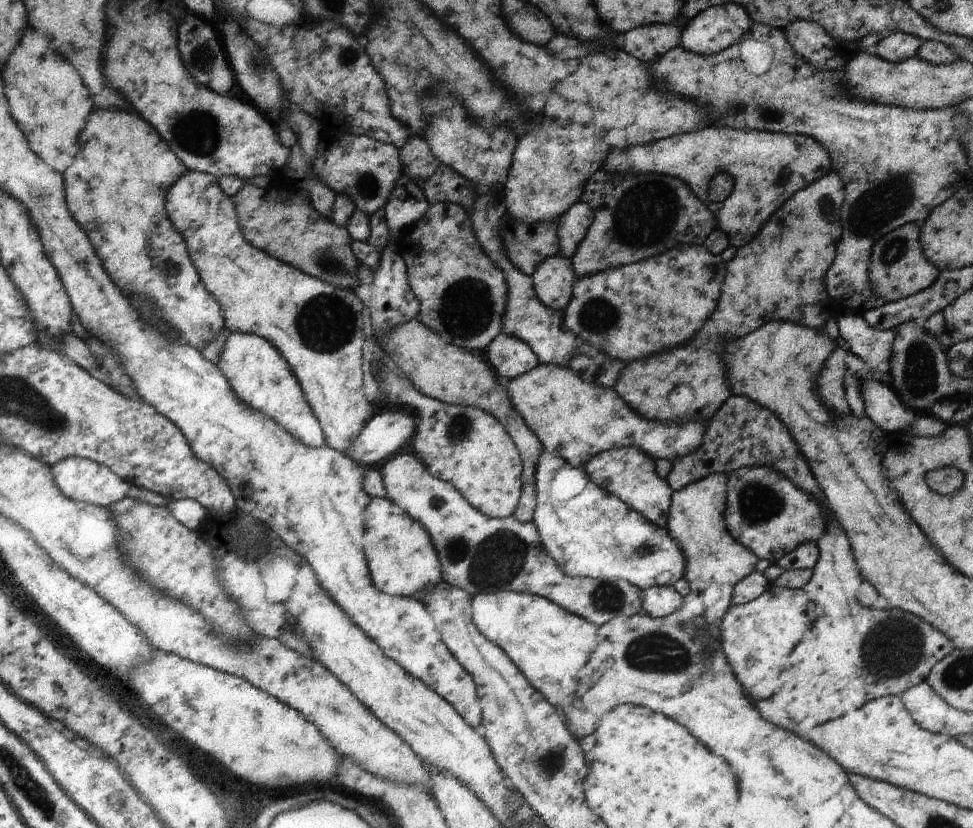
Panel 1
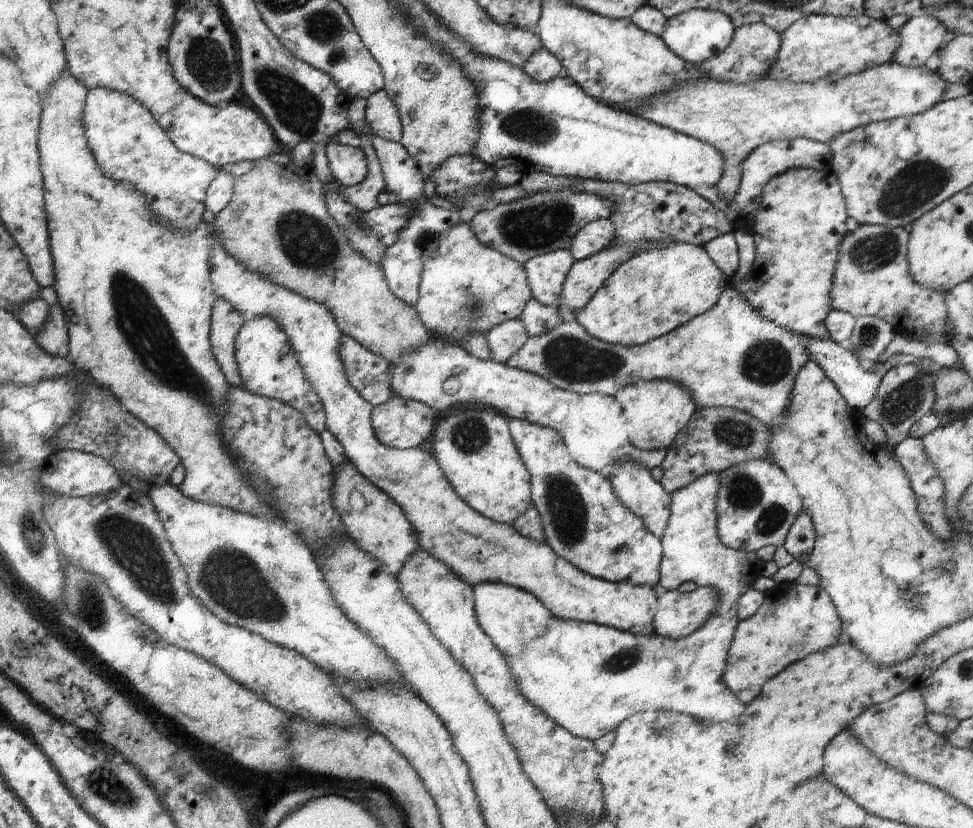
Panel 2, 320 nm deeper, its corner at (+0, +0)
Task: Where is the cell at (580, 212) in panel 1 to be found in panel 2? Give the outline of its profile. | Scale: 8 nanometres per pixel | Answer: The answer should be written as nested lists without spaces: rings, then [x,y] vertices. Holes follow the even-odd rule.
[[[609,219],[588,222],[573,237],[568,251],[574,261],[585,260],[606,249],[614,240],[614,228]]]

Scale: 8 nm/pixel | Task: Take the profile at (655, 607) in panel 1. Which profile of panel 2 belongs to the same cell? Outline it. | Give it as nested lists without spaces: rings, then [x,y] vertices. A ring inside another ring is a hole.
[[[693,586],[689,592],[665,591],[657,598],[652,625],[655,634],[680,639],[698,629],[714,612],[718,592],[713,587]]]

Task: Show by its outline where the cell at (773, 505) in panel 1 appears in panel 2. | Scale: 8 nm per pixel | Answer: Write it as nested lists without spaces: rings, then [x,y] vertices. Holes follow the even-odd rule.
[[[766,458],[751,459],[730,466],[718,473],[719,488],[715,499],[716,531],[721,544],[738,551],[751,551],[764,546],[781,547],[785,535],[795,520],[795,517],[803,512],[803,504],[783,471]]]

